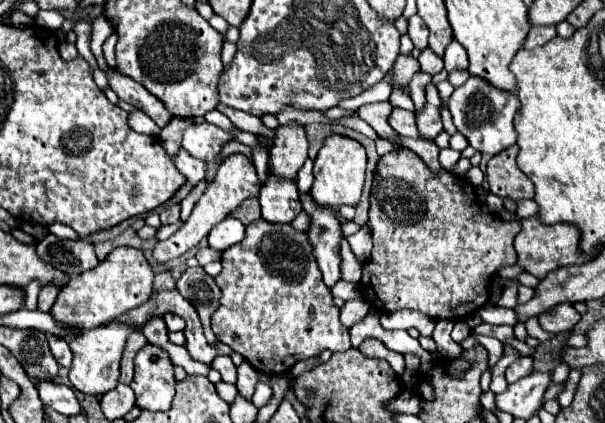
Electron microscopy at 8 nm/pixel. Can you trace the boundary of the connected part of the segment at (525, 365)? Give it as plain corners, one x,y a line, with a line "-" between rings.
519,357
517,361
513,361
513,363
507,367
505,379
507,379
507,383
515,383
515,381
519,381
521,377
529,375
531,369
533,369
533,359
531,359
531,357

